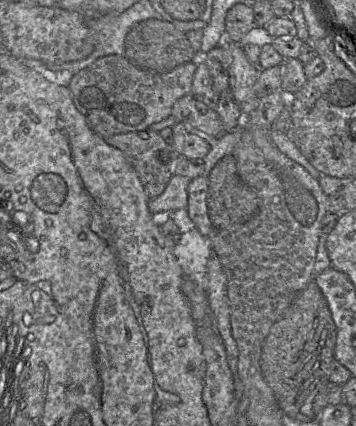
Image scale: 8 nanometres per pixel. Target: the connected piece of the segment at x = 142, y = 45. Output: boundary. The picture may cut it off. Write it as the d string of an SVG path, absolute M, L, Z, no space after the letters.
M148 19L135 24L125 37L125 57L136 67L157 72L168 73L188 62L199 59L186 34L173 24L163 19Z

